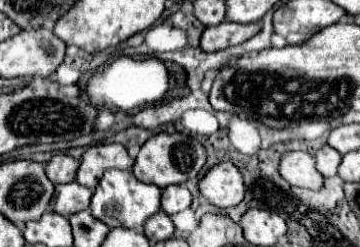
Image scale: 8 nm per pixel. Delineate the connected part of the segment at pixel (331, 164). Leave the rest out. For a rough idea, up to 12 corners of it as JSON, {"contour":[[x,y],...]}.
{"contour":[[324,145],[316,151],[316,169],[324,177],[336,175],[340,155]]}

